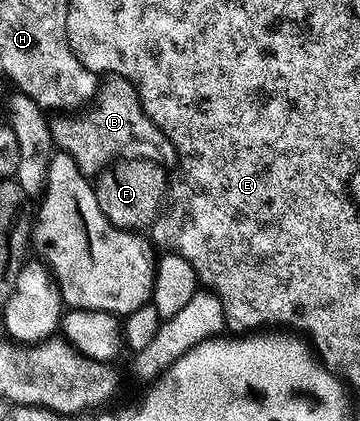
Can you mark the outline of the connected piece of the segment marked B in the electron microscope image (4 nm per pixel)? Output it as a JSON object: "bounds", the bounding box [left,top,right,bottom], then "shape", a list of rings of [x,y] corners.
{"bounds":[52,75,168,177],"shape":[[[109,75],[108,78],[98,86],[96,95],[93,96],[87,109],[80,113],[61,113],[52,120],[53,141],[57,151],[65,151],[75,161],[75,165],[87,177],[96,176],[97,172],[108,167],[116,159],[123,159],[121,149],[127,149],[131,153],[137,153],[137,159],[149,159],[153,156],[153,147],[167,147],[168,137],[160,131],[147,117],[143,105],[137,96],[137,90],[127,81],[118,75]]]}

